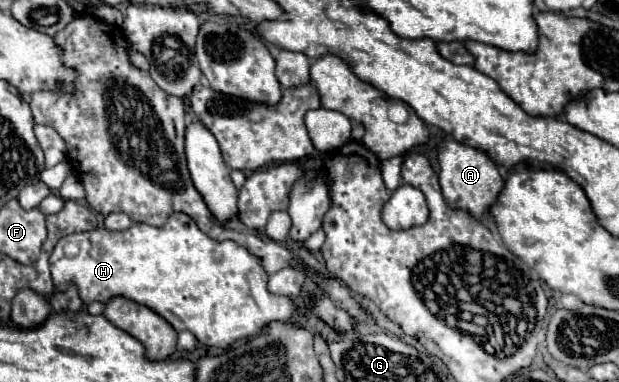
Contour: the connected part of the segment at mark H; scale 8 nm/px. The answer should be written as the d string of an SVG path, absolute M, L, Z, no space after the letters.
M173 213L161 229L135 223L125 231L111 231L103 227L61 237L49 257L49 263L57 291L65 291L69 281L73 281L85 305L93 301L105 303L111 297L121 295L149 307L169 325L173 325L175 331L189 329L197 341L207 347L227 347L237 339L261 333L269 321L289 321L297 311L297 305L293 305L289 297L271 295L267 291L267 273L263 271L257 257L249 255L247 249L233 241L217 243L209 239L185 213Z

